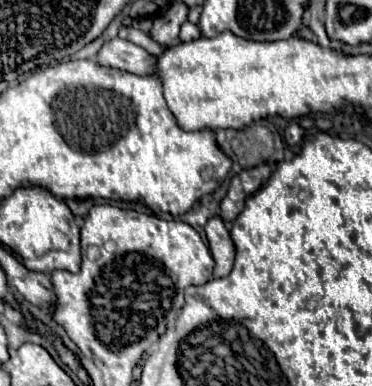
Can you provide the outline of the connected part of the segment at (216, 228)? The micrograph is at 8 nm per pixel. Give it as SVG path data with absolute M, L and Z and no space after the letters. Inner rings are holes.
M213 216L207 220L205 234L209 240L211 256L215 260L215 278L223 278L231 272L233 260L235 260L235 244L231 240L231 234L223 222L221 216Z

